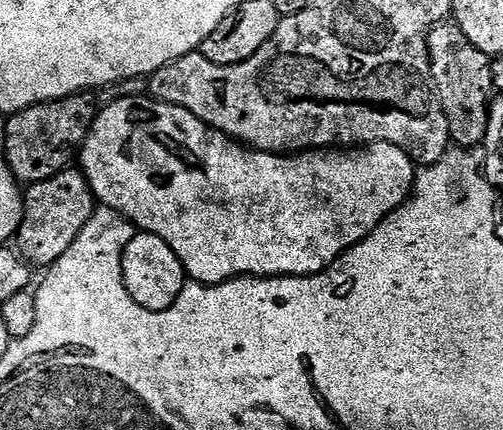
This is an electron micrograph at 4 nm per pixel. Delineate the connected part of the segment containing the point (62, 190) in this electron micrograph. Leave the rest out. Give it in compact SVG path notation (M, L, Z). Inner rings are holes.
M75 167L62 169L49 179L26 186L23 195L23 217L19 220L17 234L20 245L18 248L22 256L35 267L55 265L57 259L61 259L61 255L65 255L65 251L73 247L77 235L81 235L85 223L89 223L96 208L95 192L91 190L87 176Z

